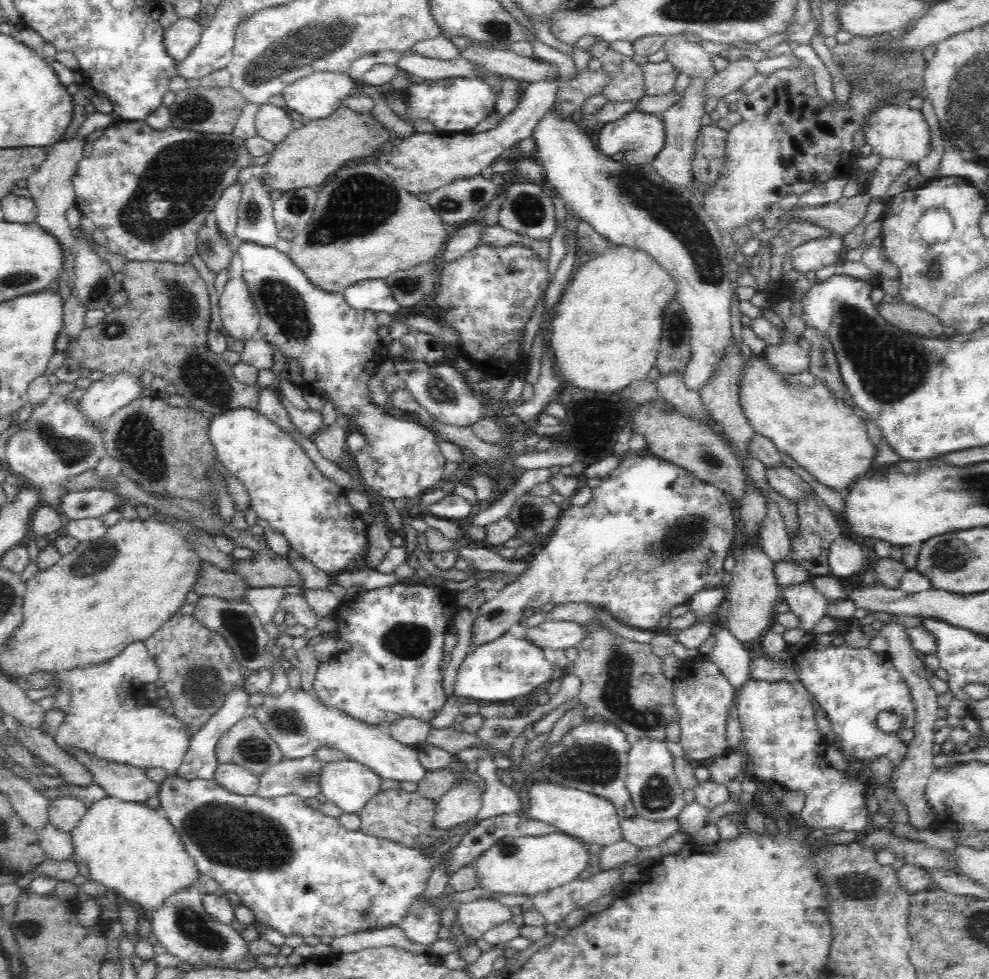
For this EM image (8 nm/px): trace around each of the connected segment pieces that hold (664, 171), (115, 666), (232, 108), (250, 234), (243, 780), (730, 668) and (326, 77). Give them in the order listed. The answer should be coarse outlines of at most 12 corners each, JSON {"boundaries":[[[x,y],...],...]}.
{"boundaries":[[[704,79],[660,116],[665,145],[652,166],[690,187],[705,126]],[[143,642],[58,673],[63,748],[175,774],[186,727]],[[231,84],[175,92],[171,126],[232,133],[246,103]],[[247,182],[233,236],[274,247],[279,239],[264,183]],[[219,764],[214,777],[235,795],[257,794],[258,776],[237,764]],[[720,624],[707,653],[734,688],[751,679],[750,651]],[[310,72],[285,88],[285,106],[326,118],[357,92],[348,72]]]}

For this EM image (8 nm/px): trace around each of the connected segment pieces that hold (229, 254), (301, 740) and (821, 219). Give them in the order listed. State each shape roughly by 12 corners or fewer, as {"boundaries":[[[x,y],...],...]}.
{"boundaries":[[[212,210],[196,230],[196,254],[218,276],[235,250]],[[313,692],[265,695],[250,713],[286,760],[320,746],[381,779],[418,784],[412,745],[322,705]],[[867,192],[823,207],[794,208],[794,216],[843,237],[864,220]]]}

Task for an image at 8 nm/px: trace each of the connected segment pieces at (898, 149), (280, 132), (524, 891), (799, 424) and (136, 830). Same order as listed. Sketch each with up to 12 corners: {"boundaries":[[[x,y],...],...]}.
{"boundaries":[[[907,105],[879,108],[865,129],[881,158],[929,155],[930,127]],[[266,102],[256,112],[257,135],[276,146],[292,132],[284,107]],[[554,831],[506,836],[477,887],[533,898],[577,880],[587,846]],[[755,356],[757,434],[843,492],[877,467],[864,421],[807,371]],[[106,797],[72,832],[90,877],[148,917],[197,888],[161,808]]]}

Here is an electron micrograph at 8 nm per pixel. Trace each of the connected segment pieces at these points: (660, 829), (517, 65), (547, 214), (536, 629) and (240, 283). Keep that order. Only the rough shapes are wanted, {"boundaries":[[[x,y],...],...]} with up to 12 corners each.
{"boundaries":[[[677,818],[621,820],[624,841],[661,846],[681,828]],[[472,44],[461,56],[487,73],[529,83],[554,72],[550,63],[510,49]],[[514,180],[498,225],[550,242],[558,226],[540,184]],[[549,619],[521,627],[541,648],[562,650],[586,638],[590,625]],[[240,272],[219,296],[230,338],[258,338],[261,316]]]}

